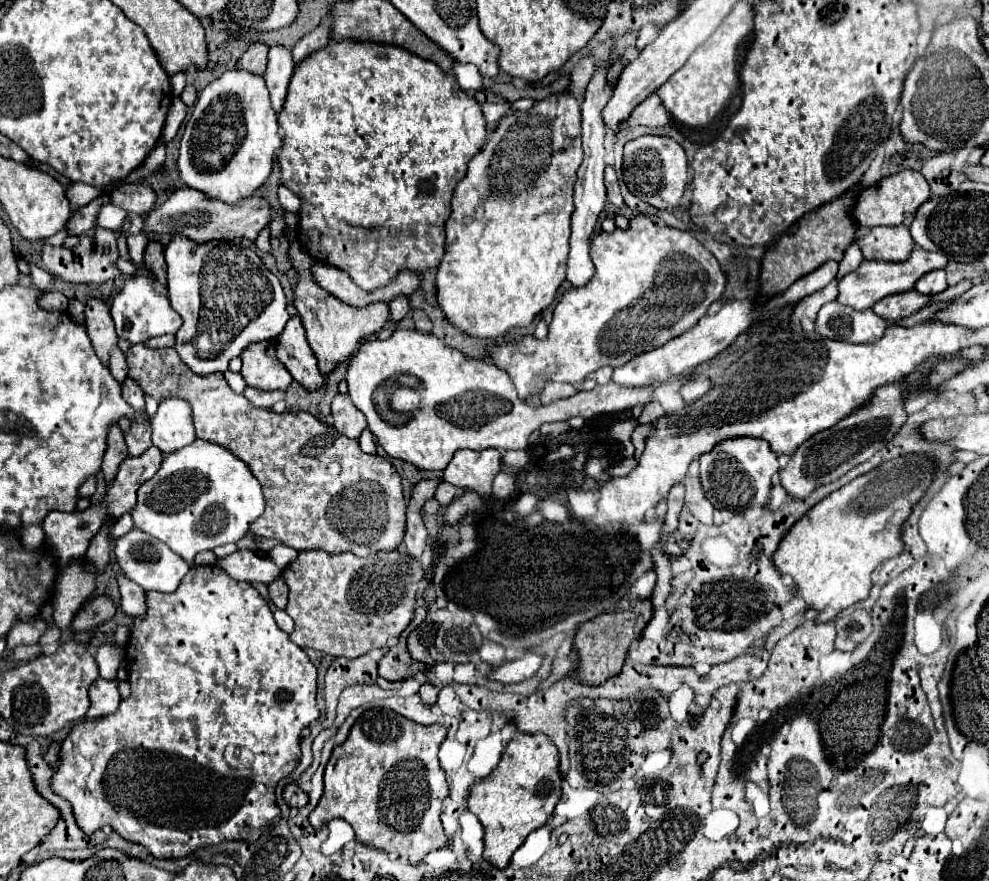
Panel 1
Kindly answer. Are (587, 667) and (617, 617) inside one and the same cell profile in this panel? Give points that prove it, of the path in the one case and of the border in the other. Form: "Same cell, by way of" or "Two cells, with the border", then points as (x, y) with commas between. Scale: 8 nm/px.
Same cell, by way of (601, 642)

